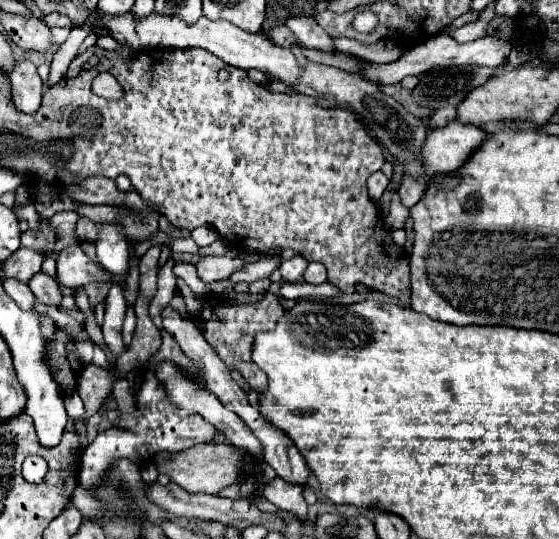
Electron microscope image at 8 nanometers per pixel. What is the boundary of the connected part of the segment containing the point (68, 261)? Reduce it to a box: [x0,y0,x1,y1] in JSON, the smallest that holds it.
[56,244,120,290]

